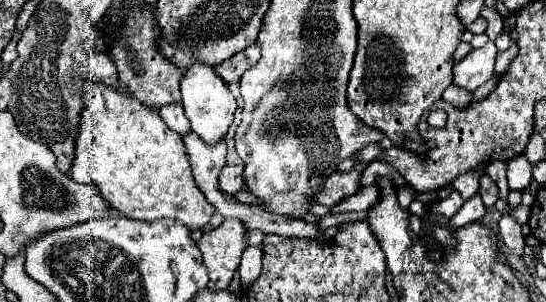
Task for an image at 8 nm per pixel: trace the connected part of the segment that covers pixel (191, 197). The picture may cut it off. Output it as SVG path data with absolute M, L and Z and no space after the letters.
M92 83L86 89L74 151L72 179L94 185L112 207L130 219L176 219L194 231L202 229L214 213L192 177L180 133L172 133L156 109L136 101L128 91L104 83Z

